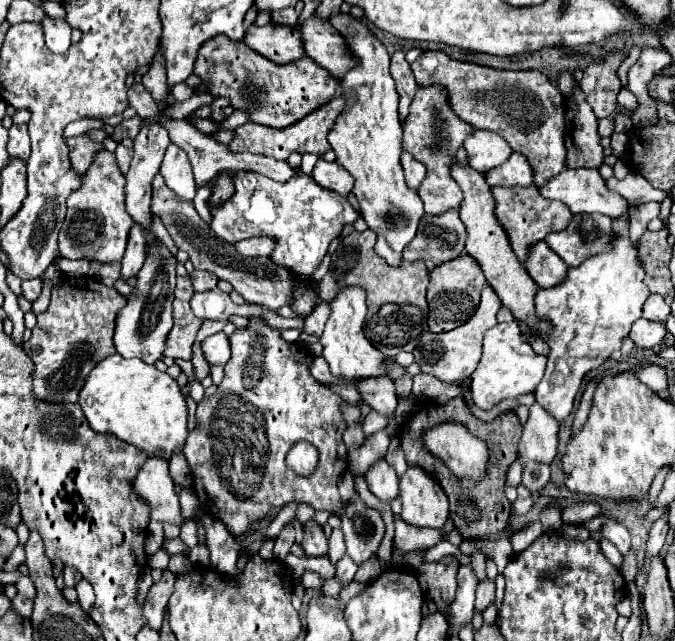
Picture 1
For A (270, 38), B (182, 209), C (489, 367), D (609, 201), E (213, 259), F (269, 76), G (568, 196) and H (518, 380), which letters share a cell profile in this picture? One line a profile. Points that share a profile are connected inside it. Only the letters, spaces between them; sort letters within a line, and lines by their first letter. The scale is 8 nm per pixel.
A
B E
C H
D G
F

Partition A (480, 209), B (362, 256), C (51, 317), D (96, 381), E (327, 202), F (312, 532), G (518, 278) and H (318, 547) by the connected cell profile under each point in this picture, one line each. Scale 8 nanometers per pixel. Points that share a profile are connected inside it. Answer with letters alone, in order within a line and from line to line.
A G
B
C
D
E
F H

